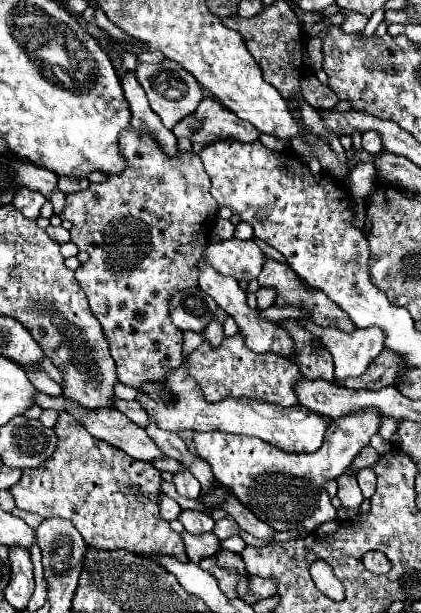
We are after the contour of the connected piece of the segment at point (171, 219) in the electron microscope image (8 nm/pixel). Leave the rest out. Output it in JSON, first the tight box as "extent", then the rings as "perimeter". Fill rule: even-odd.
{"extent":[60,128,218,388],"perimeter":[[[134,128],[122,132],[120,148],[128,162],[126,172],[108,176],[102,184],[90,184],[86,190],[66,194],[66,206],[60,212],[60,218],[72,222],[72,242],[90,254],[88,262],[76,270],[76,280],[88,296],[92,314],[104,328],[118,368],[118,380],[134,388],[144,380],[160,380],[182,364],[182,330],[174,328],[168,306],[174,292],[198,286],[198,260],[218,216],[218,202],[210,194],[210,180],[200,156],[178,152],[178,160],[168,160],[158,148],[158,140],[136,134]]]}

